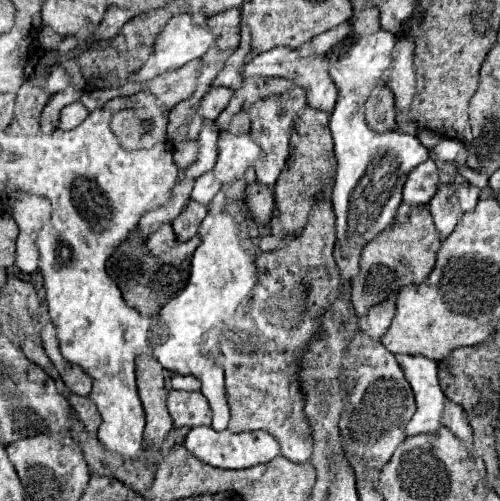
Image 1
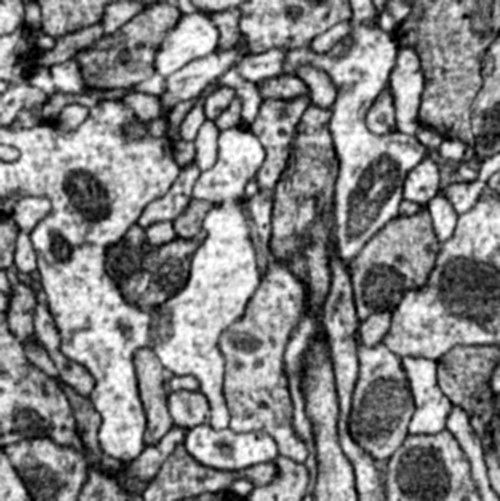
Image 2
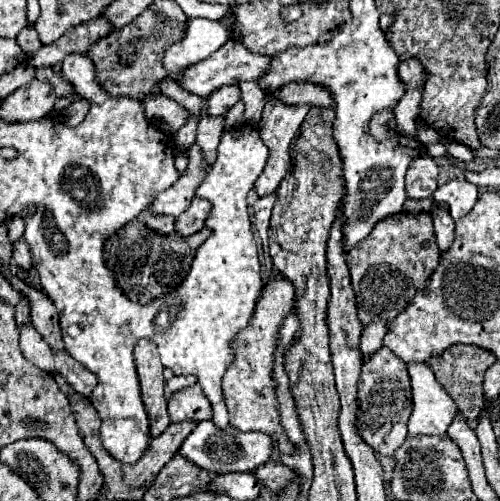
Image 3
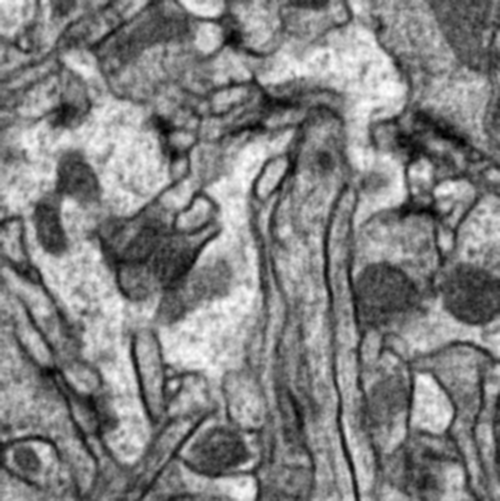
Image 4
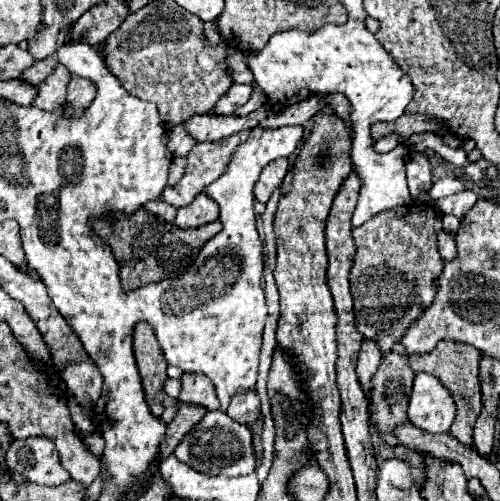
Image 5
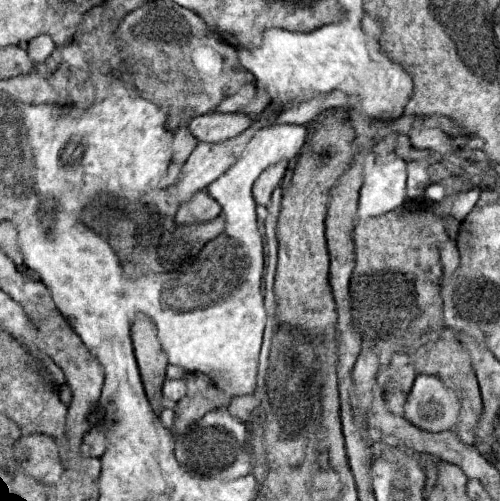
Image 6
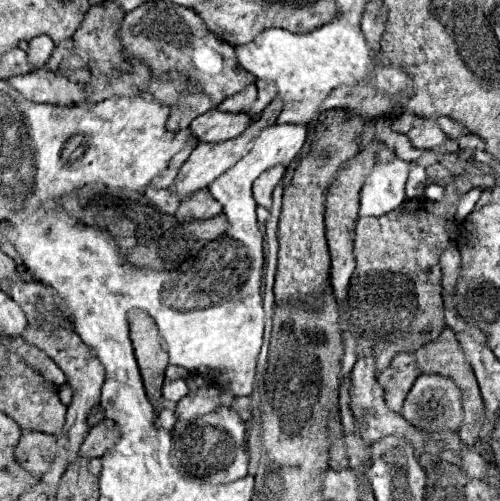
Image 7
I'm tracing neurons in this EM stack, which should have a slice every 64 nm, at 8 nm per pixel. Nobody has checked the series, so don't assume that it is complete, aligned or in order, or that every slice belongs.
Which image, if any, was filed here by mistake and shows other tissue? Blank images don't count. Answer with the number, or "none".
none

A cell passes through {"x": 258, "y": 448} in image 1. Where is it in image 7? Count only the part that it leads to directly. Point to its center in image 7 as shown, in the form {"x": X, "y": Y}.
{"x": 210, "y": 451}

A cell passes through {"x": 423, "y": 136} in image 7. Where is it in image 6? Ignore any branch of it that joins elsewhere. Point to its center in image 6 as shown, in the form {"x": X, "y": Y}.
{"x": 433, "y": 139}

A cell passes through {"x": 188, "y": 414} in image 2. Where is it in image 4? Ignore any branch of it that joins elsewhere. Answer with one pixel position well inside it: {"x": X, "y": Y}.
{"x": 193, "y": 397}

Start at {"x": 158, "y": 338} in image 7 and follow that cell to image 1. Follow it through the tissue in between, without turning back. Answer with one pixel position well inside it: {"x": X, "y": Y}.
{"x": 151, "y": 375}

